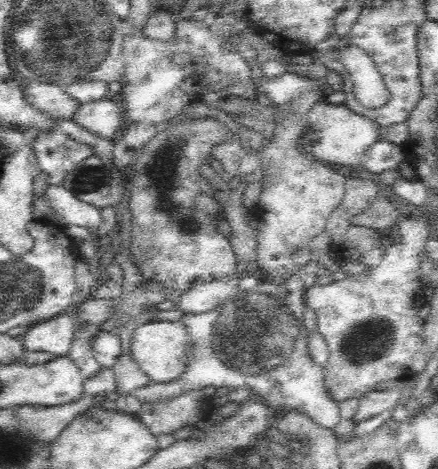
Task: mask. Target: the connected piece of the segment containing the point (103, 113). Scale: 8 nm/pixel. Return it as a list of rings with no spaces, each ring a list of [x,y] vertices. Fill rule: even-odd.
[[[109,99],[91,101],[85,105],[79,105],[73,121],[81,125],[83,129],[87,129],[89,133],[93,133],[95,137],[109,141],[113,139],[117,129],[123,127],[125,109],[121,109],[119,103],[109,101]]]

